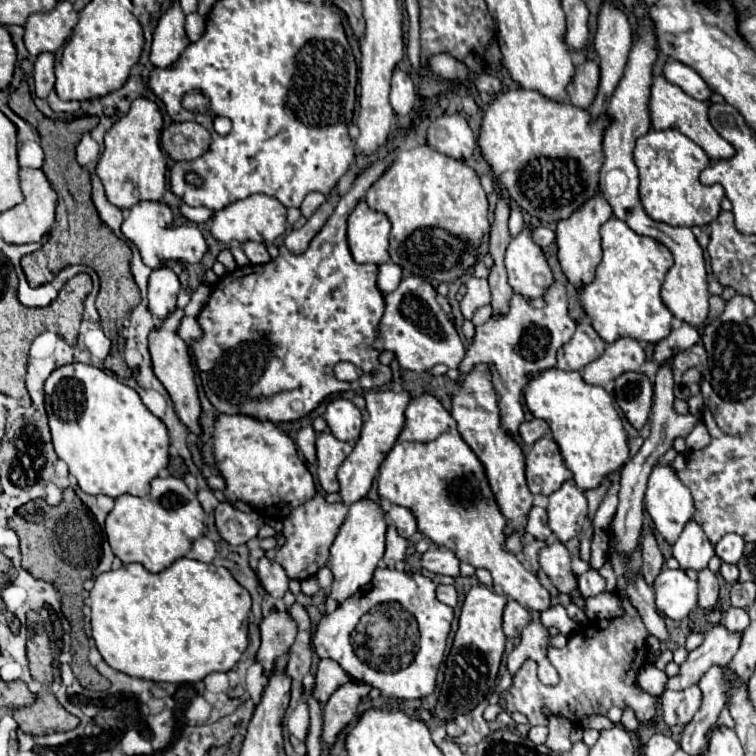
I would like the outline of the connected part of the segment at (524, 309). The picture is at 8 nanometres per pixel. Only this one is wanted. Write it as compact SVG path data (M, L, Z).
M554 282L554 286L550 288L550 294L546 294L546 308L540 308L540 310L532 308L524 298L518 298L518 294L514 294L510 302L510 312L506 316L490 318L484 326L476 328L474 342L468 346L468 352L458 366L462 376L470 374L474 364L488 366L492 374L494 390L498 394L500 424L522 448L524 448L524 442L518 434L518 426L524 422L522 392L530 380L530 374L544 372L556 366L556 352L566 342L570 342L574 328L576 328L576 322L568 314L564 284Z

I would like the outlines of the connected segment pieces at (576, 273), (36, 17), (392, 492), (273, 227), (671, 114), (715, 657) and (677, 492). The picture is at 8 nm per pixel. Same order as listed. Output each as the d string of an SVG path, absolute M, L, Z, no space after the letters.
M594 192L590 200L586 200L578 210L574 210L568 218L558 220L556 224L556 244L558 244L558 260L560 266L576 288L582 284L590 282L594 278L594 270L602 258L602 248L600 248L600 226L612 216L610 204L604 200L602 192Z
M58 2L48 14L32 14L24 24L24 44L32 56L42 52L56 52L64 46L70 32L78 22L78 12L74 12L70 2Z
M424 392L418 398L412 398L406 408L406 422L404 428L394 444L394 448L388 452L384 462L380 464L380 476L378 476L378 494L380 498L386 498L394 504L406 506L414 512L418 520L418 530L428 536L436 546L452 550L462 562L470 562L476 568L490 570L494 578L494 586L498 586L504 596L516 600L518 604L526 606L530 612L544 612L550 604L548 590L538 582L538 578L528 572L514 554L508 554L504 550L504 524L498 504L494 500L494 494L490 490L488 494L488 480L484 476L484 468L476 454L470 450L470 446L464 442L456 428L456 420L450 416L448 410L440 404L440 400L428 392Z
M254 194L250 198L232 202L230 206L218 210L212 218L212 230L210 232L218 242L232 242L232 240L238 240L238 242L248 242L248 240L272 242L278 236L282 236L284 230L286 230L286 208L276 198L264 196L264 194Z
M662 74L652 76L652 86L650 86L650 120L652 120L652 128L656 130L666 130L666 128L674 128L678 132L682 132L684 136L688 136L692 142L696 142L712 160L718 158L730 158L734 154L734 148L720 138L720 134L712 128L712 124L708 122L708 104L700 102L692 96L688 96L680 86L668 82Z
M722 624L714 626L704 642L692 650L686 658L686 662L680 666L680 672L672 678L668 678L666 688L672 690L684 690L688 686L698 684L698 680L706 674L706 670L714 664L718 666L728 666L730 658L736 654L740 646L738 634L730 634Z
M656 464L650 478L648 478L648 488L646 488L646 496L644 496L644 506L654 522L654 528L656 532L660 532L660 536L672 546L678 536L682 534L684 526L692 520L694 516L694 500L692 500L692 494L690 490L678 480L676 472L670 468L670 466L662 466L662 464Z

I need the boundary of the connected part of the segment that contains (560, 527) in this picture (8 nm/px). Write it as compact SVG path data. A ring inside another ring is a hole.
M564 482L560 490L550 494L548 526L560 538L560 542L578 536L586 522L586 516L586 498L572 482Z

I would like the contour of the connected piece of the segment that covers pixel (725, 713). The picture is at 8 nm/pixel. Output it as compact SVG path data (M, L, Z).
M726 704L726 706L722 708L722 712L720 712L720 716L718 716L718 720L716 720L716 724L708 730L706 740L710 740L710 738L712 738L712 732L718 730L718 728L722 728L722 726L726 726L726 728L734 728L734 718L730 716L730 704Z

